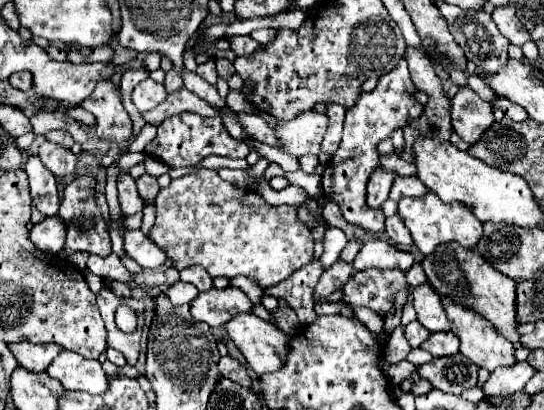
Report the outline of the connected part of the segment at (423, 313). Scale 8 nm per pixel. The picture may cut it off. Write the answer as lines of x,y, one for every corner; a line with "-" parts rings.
430,283
418,285
412,291
414,309
418,313
418,321
428,331
450,331
450,321
446,319
446,311
440,295
432,289

